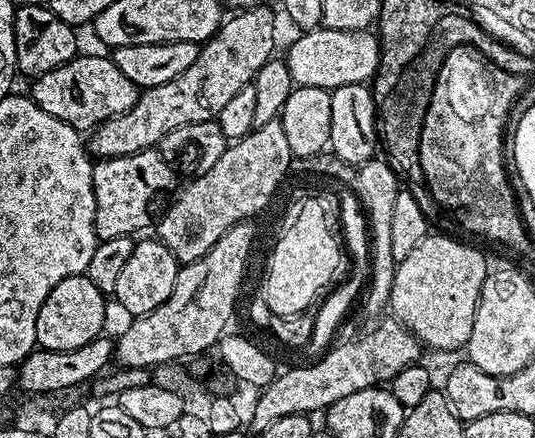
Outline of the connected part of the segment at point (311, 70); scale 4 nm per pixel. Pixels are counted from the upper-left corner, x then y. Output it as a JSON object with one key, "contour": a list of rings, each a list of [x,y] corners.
{"contour":[[[320,27],[300,32],[298,36],[285,54],[289,75],[296,86],[334,91],[342,85],[370,82],[379,70],[379,39],[374,32],[366,29],[337,31]]]}

